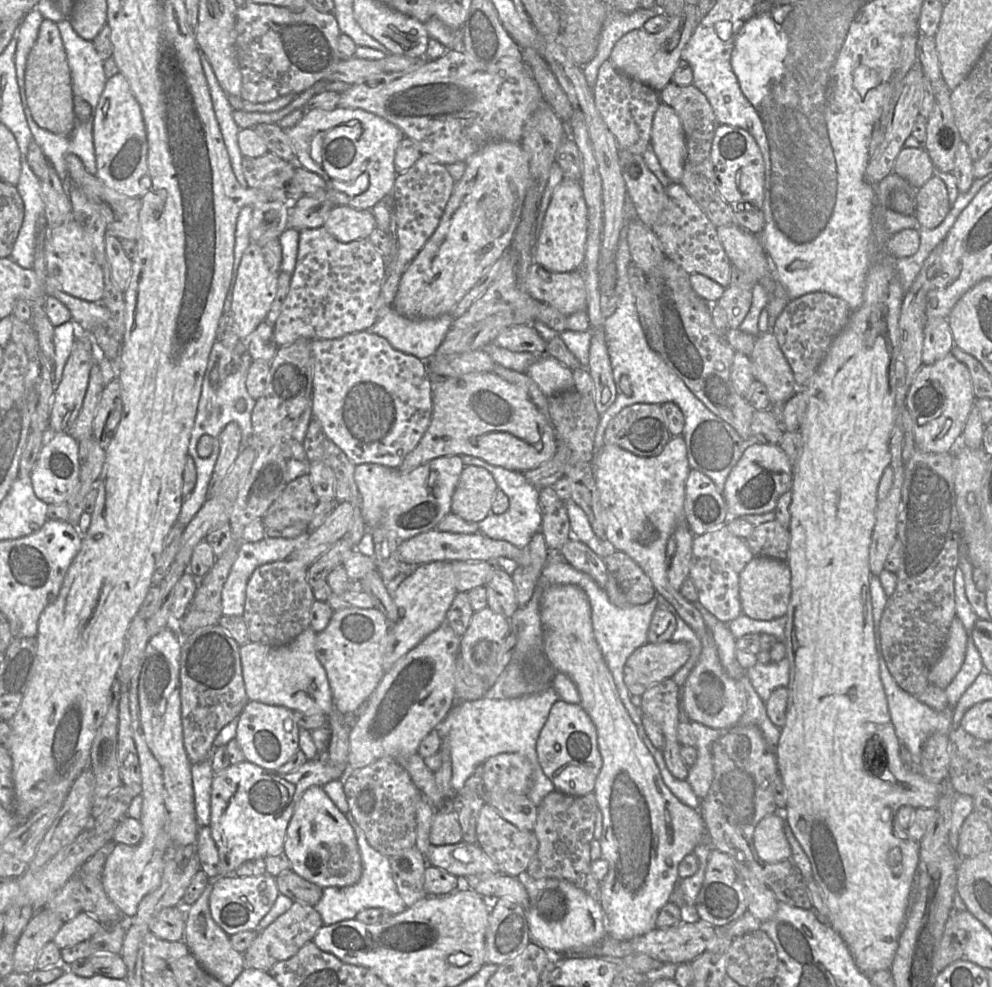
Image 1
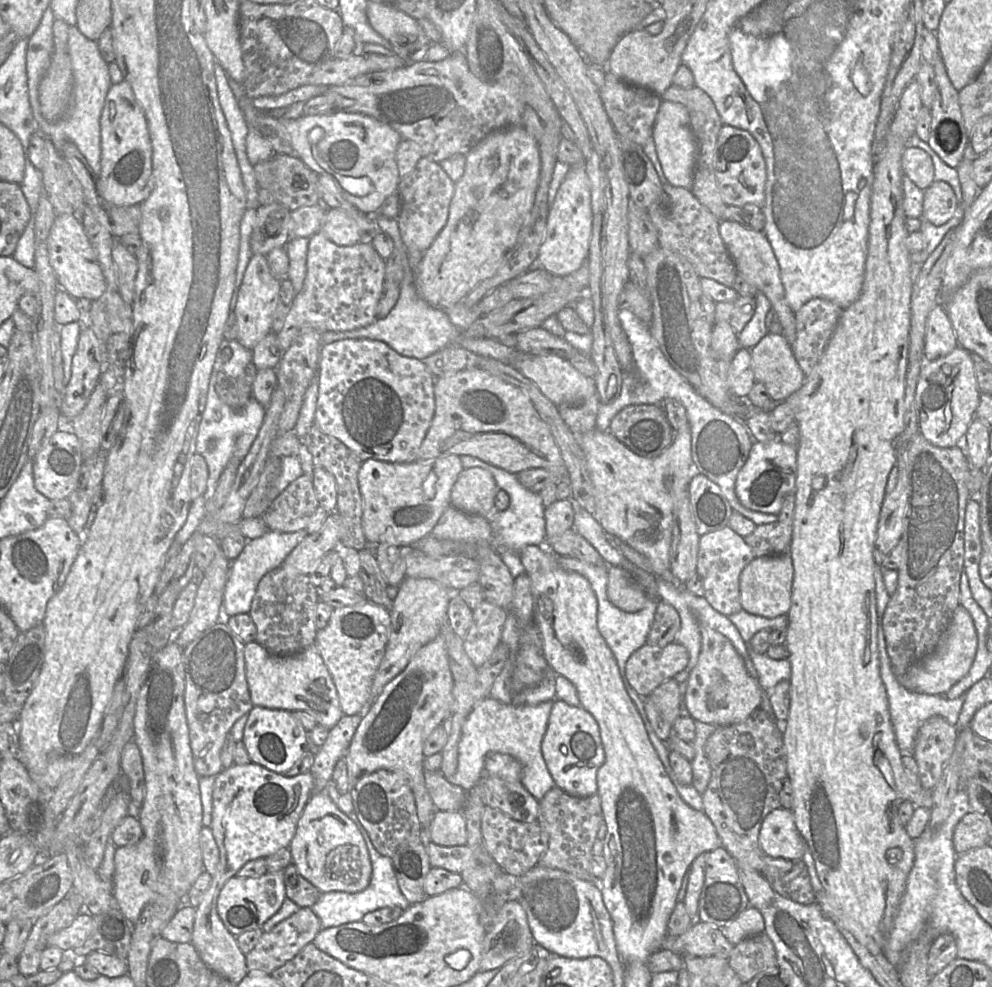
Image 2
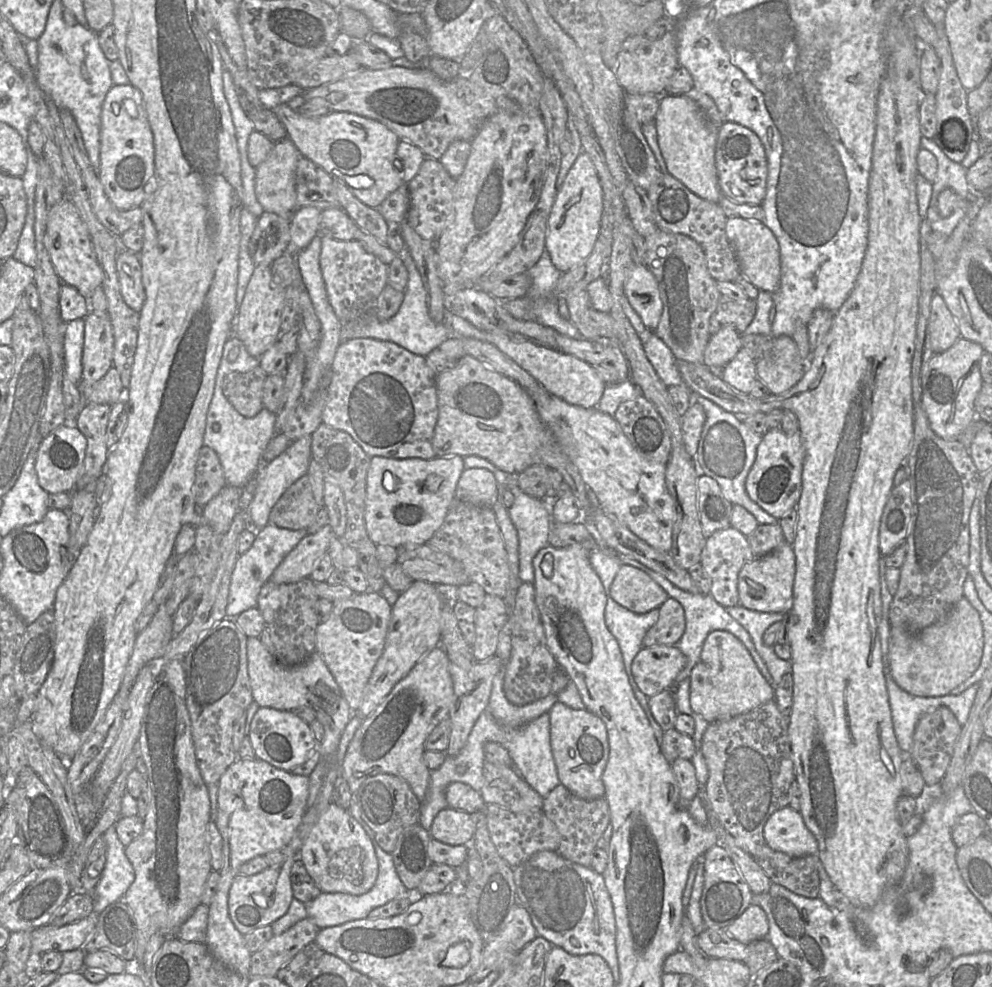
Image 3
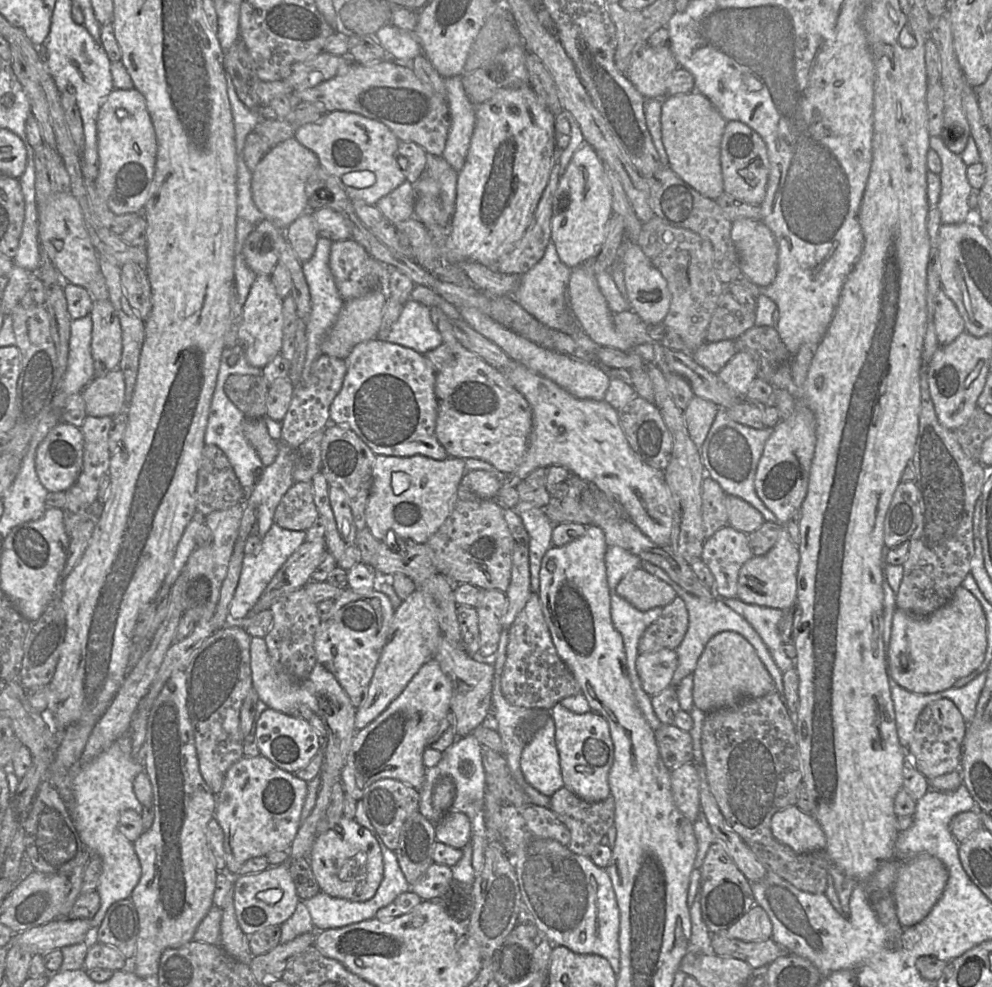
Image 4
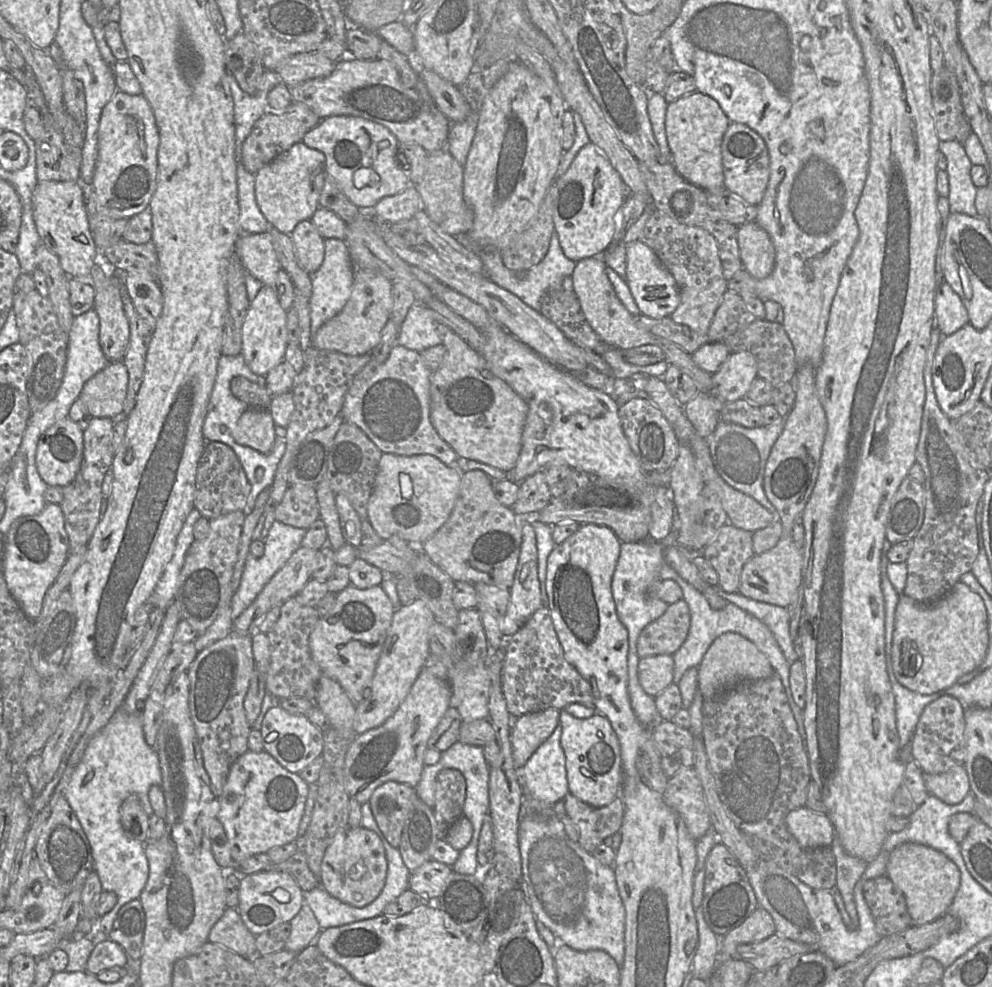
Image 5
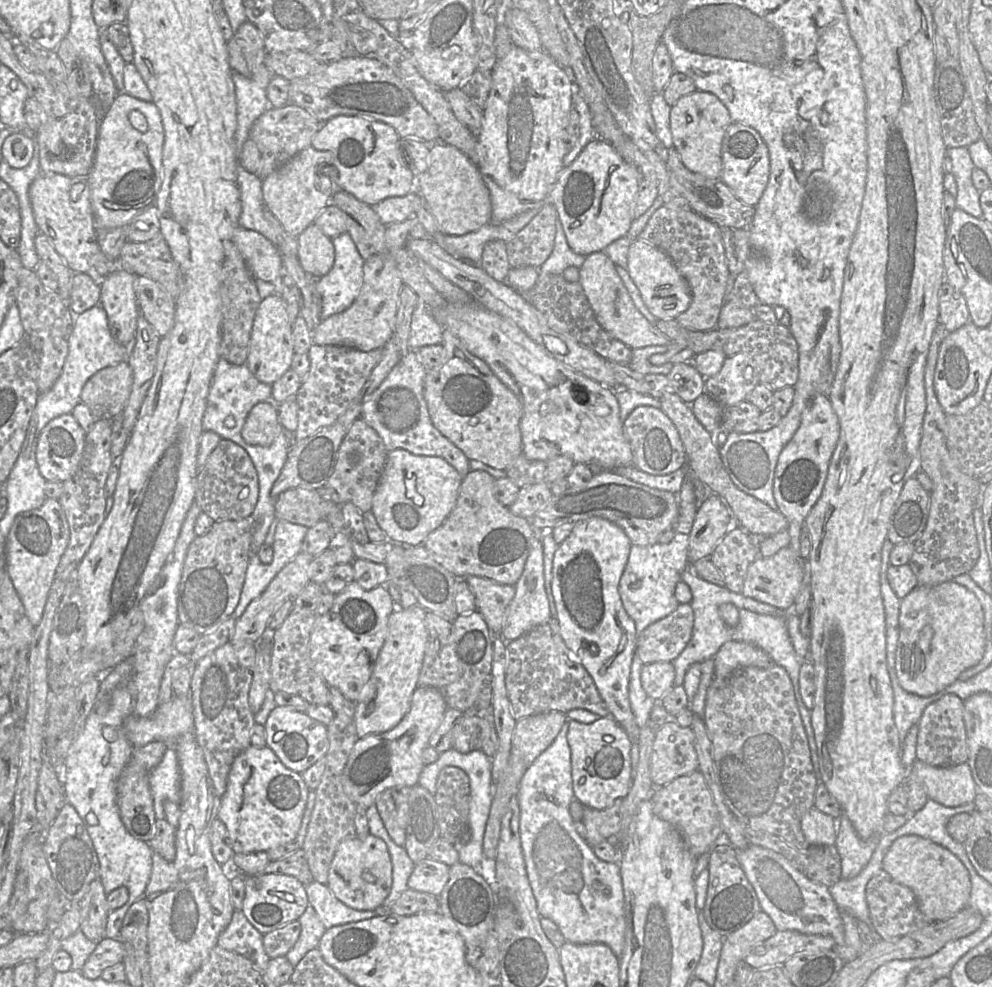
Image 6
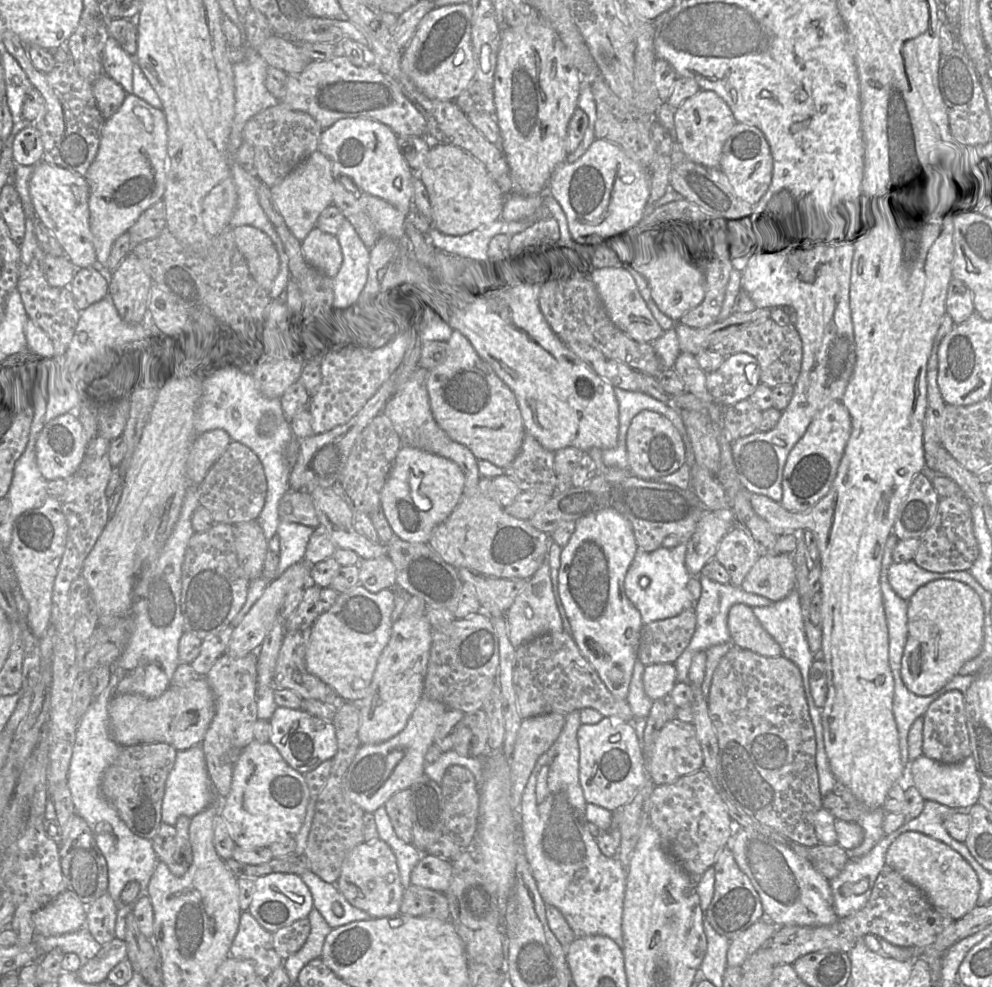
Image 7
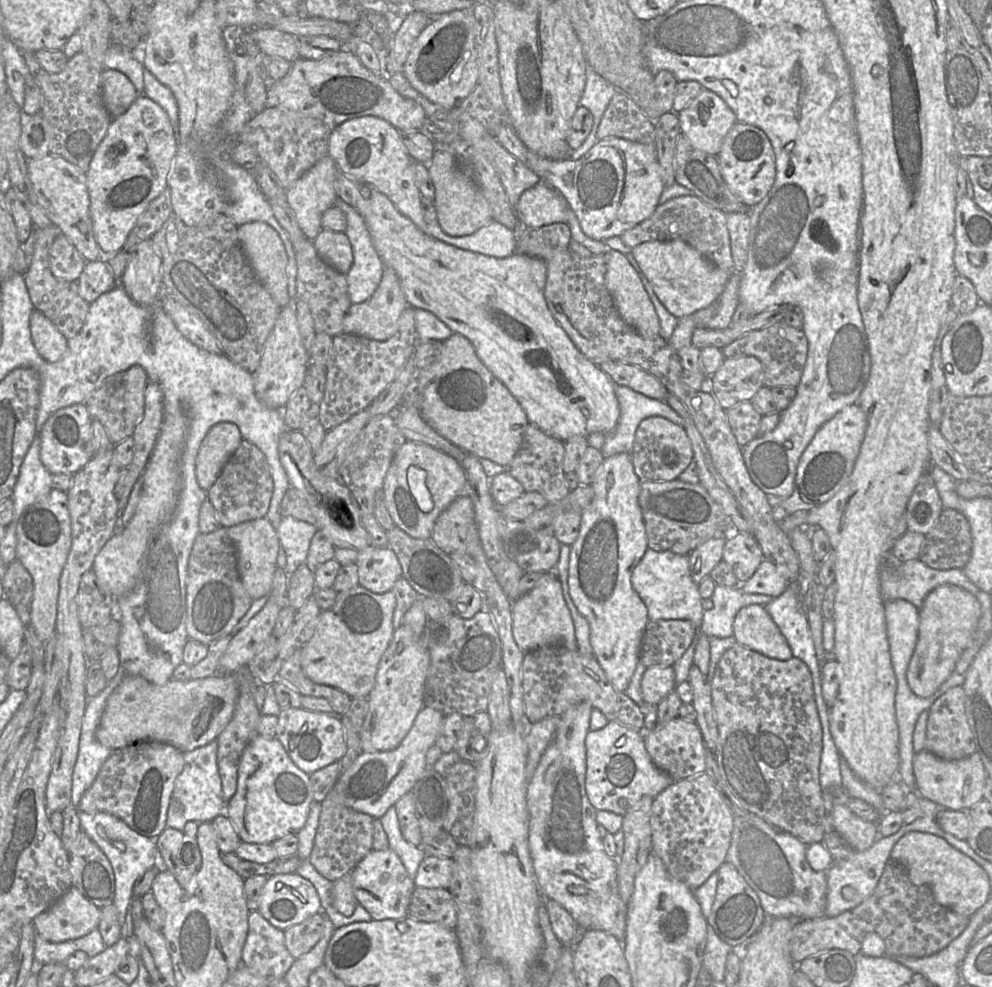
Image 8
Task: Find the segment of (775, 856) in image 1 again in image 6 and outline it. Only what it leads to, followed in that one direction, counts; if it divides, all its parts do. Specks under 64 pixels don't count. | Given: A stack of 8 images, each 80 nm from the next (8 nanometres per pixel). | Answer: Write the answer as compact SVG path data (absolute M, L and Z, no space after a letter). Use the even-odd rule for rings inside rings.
M816 808L809 809L801 819L801 829L810 845L833 845L837 820Z

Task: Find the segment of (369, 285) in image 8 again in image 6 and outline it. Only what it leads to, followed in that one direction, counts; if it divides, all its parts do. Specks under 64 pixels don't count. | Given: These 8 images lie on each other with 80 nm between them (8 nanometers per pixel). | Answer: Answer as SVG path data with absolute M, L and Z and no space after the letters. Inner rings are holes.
M348 232L334 238L335 262L329 273L316 278L321 296L320 319L343 312L360 293L364 281L365 261Z

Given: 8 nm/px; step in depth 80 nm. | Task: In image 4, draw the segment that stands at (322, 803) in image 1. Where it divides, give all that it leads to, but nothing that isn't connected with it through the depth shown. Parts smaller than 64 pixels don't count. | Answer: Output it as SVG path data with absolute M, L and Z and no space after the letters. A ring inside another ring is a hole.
M345 816L333 828L315 837L308 860L320 892L332 897L367 901L375 895L383 878L383 857L377 840L355 819Z

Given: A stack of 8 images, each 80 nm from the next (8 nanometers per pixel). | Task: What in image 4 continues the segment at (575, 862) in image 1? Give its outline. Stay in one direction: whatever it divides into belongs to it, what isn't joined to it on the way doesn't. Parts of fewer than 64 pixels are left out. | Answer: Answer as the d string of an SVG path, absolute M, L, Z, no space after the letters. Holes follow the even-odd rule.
M563 786L550 797L549 809L567 826L571 833L568 849L575 854L590 857L596 846L614 826L615 801L612 796L600 802L588 802Z

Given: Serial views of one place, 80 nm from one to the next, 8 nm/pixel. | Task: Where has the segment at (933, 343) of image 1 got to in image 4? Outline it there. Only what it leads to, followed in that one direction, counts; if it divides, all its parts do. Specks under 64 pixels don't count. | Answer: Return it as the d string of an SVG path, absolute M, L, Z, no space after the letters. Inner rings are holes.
M940 289L935 296L933 322L940 346L952 343L965 329L965 322L954 302Z

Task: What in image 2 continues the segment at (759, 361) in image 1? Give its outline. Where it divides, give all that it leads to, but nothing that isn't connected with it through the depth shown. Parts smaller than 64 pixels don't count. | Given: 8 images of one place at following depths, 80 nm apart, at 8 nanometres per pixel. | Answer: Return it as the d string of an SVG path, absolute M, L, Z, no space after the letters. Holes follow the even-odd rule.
M768 333L751 348L755 380L764 384L772 401L783 402L803 384L805 375L788 340L782 334Z

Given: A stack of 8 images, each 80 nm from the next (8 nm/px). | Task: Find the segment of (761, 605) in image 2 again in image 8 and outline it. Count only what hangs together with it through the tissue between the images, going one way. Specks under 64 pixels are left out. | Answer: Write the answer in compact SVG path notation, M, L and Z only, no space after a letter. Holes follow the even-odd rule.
M764 559L755 573L739 588L748 594L763 594L773 598L780 596L790 585L790 581L776 564Z

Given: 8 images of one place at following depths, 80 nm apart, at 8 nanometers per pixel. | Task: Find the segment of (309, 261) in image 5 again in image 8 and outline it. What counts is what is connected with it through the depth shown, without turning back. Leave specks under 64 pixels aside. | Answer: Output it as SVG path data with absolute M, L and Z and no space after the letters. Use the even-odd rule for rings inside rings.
M322 229L313 240L321 258L338 272L346 274L353 264L353 250L345 232Z

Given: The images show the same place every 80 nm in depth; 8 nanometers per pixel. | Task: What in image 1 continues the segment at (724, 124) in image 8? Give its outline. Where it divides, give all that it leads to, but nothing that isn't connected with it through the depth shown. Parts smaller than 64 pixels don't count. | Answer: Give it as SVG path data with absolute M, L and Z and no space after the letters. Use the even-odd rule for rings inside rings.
M660 103L652 123L651 146L666 176L680 183L687 147L681 120L673 108Z

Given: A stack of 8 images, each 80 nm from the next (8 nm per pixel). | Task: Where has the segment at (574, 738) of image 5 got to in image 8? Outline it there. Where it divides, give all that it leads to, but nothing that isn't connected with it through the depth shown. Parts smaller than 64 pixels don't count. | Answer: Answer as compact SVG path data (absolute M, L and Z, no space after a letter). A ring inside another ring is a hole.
M608 721L599 730L589 730L585 737L585 749L585 791L596 810L606 810L623 816L642 797L654 798L675 782L652 762L645 748L642 732L615 721Z

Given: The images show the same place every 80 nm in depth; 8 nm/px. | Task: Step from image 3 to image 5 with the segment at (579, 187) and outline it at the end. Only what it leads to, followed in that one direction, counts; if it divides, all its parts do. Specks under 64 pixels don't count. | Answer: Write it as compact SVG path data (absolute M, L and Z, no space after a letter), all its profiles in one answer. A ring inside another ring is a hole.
M591 142L576 155L567 171L558 177L554 201L554 230L565 256L574 261L602 255L613 243L616 216L628 190L608 158Z

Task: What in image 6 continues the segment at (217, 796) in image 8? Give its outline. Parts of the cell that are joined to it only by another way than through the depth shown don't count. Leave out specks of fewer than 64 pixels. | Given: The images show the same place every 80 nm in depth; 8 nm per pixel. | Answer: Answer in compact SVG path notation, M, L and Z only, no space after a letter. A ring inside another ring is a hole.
M172 747L167 748L161 762L151 771L149 786L155 817L163 820L165 819L163 803L171 801L178 804L181 798L179 763Z

